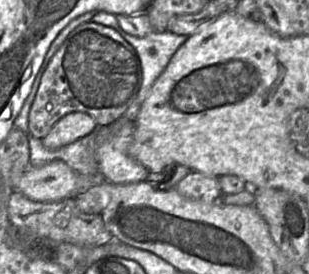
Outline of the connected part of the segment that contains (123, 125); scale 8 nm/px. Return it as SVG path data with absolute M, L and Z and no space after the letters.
M122 116L114 123L101 127L95 157L99 172L114 184L133 184L146 181L150 171L129 155L133 124Z

